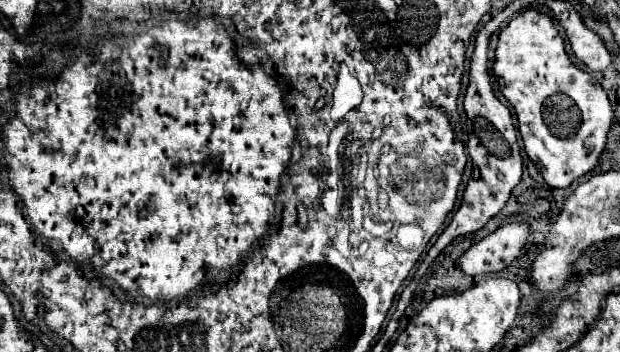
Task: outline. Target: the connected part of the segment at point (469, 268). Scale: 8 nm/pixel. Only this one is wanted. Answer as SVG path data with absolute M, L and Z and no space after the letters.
M513 221L497 231L489 233L475 245L471 245L459 259L465 275L485 275L495 273L511 265L511 261L521 253L531 235L531 227L525 221Z

